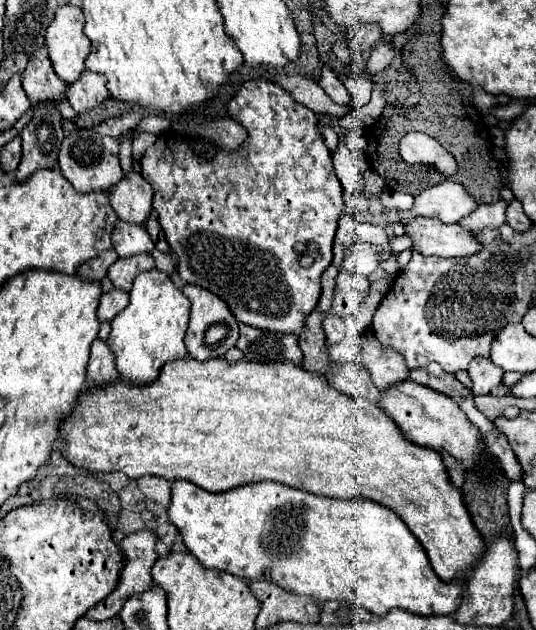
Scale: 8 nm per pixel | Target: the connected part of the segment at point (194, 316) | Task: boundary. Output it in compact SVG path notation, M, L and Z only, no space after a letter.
M186 284L182 292L190 298L192 302L192 312L190 312L190 324L186 332L186 348L188 354L196 360L208 360L208 358L222 358L228 348L232 348L238 340L238 322L234 314L228 310L228 306L216 298L212 292Z

